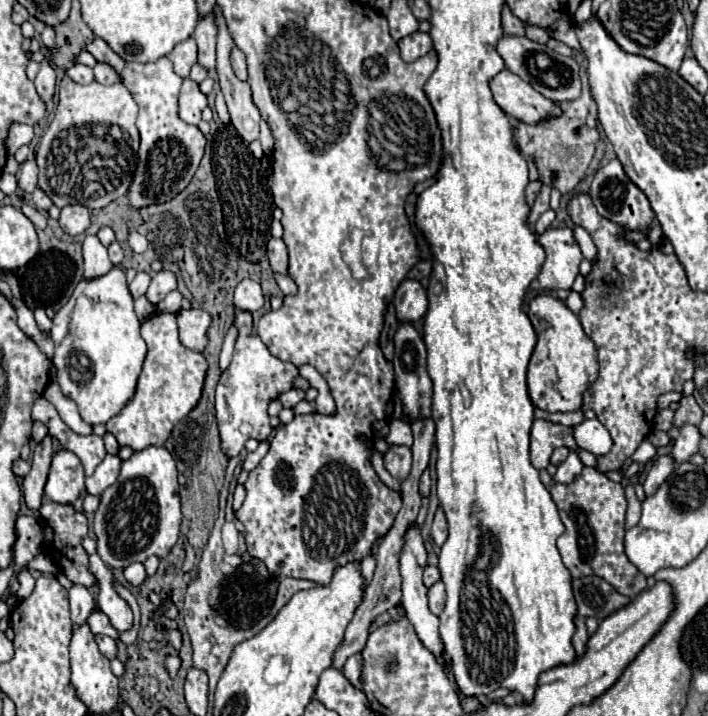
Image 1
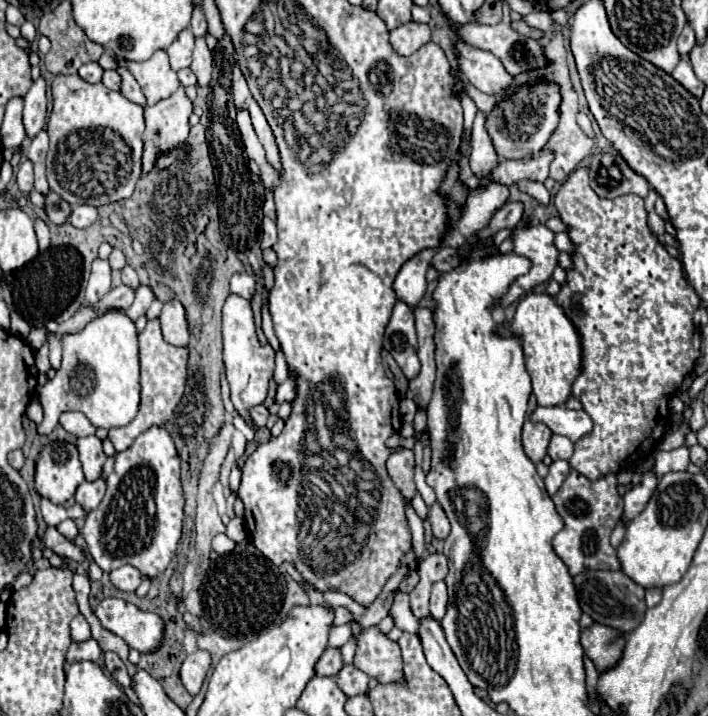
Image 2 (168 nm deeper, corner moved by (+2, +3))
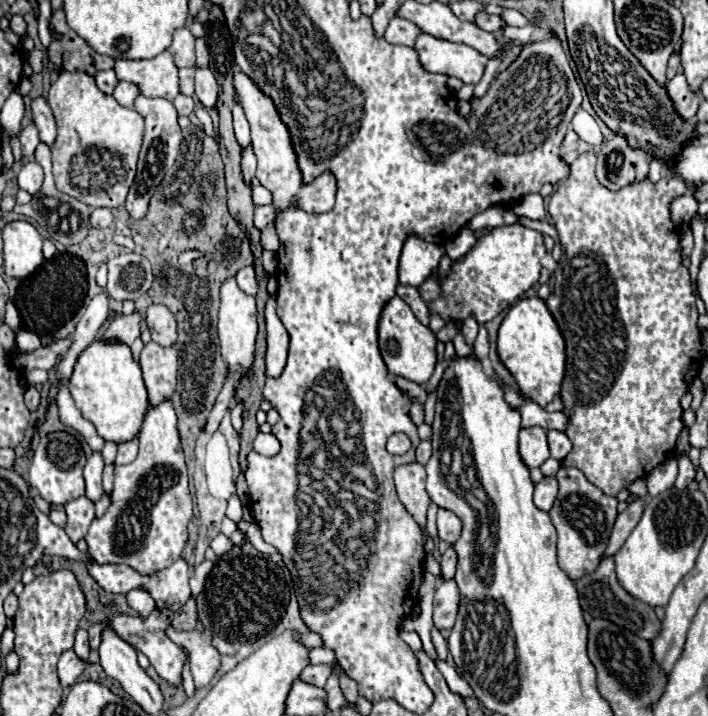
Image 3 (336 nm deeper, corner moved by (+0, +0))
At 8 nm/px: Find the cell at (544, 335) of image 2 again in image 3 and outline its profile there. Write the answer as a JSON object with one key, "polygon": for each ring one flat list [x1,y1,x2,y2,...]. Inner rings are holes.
{"polygon":[[522,298,510,308,498,330,498,356,516,378,522,394,542,408,560,394,566,372,566,344,542,298]]}

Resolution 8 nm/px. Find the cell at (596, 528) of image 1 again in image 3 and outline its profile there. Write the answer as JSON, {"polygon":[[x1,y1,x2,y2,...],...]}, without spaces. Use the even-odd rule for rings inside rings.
{"polygon":[[560,468,556,476,560,492,550,510,550,518,558,532,558,564,576,582,598,568,616,520,618,500,590,484,578,468]]}

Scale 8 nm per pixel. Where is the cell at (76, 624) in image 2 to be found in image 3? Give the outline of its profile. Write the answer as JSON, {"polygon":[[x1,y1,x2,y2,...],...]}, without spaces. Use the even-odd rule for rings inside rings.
{"polygon":[[78,630,76,632,76,644,74,644,74,652,86,660,88,658,88,652,90,652,90,646,88,646,88,632,86,630]]}

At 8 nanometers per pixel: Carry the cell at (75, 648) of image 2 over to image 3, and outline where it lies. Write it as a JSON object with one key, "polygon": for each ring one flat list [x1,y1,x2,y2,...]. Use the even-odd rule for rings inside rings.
{"polygon":[[68,650,62,654,60,662,58,662,58,676,64,688,70,688,86,670,86,666,90,666,88,660,82,660,76,656,74,650]]}

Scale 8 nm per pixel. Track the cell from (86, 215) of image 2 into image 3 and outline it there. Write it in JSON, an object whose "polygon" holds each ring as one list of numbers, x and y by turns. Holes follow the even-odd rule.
{"polygon":[[96,208,90,212,90,226,92,228,108,228,112,224,114,216,110,208]]}

